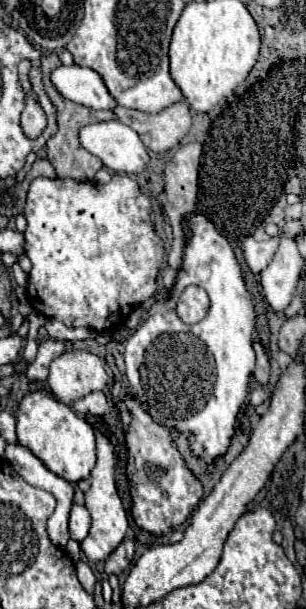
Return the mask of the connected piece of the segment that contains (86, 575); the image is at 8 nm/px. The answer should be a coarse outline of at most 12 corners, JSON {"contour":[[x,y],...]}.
{"contour":[[84,561],[76,565],[86,591],[94,589],[94,573]]}

